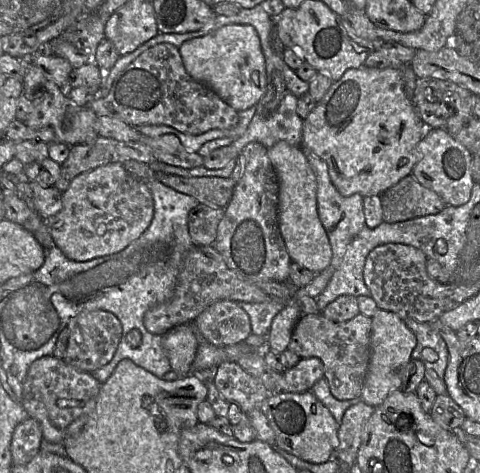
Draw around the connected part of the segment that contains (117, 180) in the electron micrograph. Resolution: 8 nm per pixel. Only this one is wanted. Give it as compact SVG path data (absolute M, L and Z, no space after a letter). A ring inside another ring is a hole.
M120 162L89 170L75 177L62 194L61 209L48 219L54 244L73 261L89 261L122 251L149 227L154 214L154 202L148 184L127 172Z

